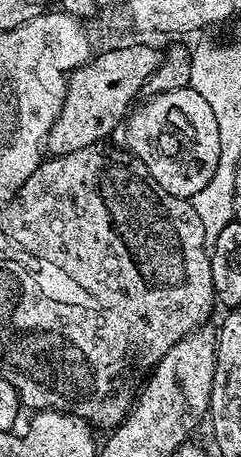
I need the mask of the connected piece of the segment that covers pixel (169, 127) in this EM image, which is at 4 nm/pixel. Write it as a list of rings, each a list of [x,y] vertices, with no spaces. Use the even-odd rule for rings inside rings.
[[[189,88],[155,94],[147,99],[143,106],[135,105],[125,119],[125,145],[145,164],[148,172],[152,172],[156,184],[160,184],[164,192],[187,200],[193,199],[194,194],[200,192],[208,180],[212,180],[216,160],[220,160],[216,116],[204,101],[204,96]]]

